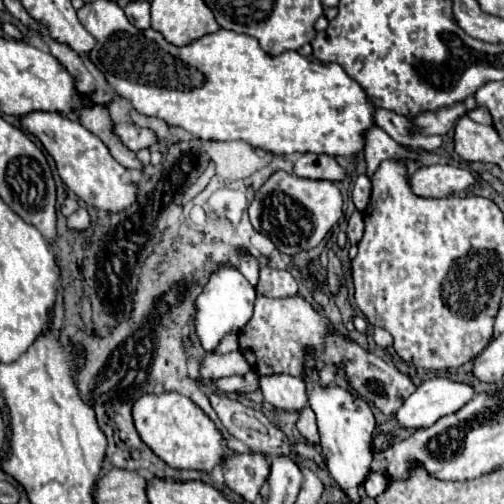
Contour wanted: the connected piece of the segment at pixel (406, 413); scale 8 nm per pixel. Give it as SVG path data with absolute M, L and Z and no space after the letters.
M430 378L398 410L398 424L404 428L428 428L442 416L458 412L474 398L476 390L468 382L450 378Z

